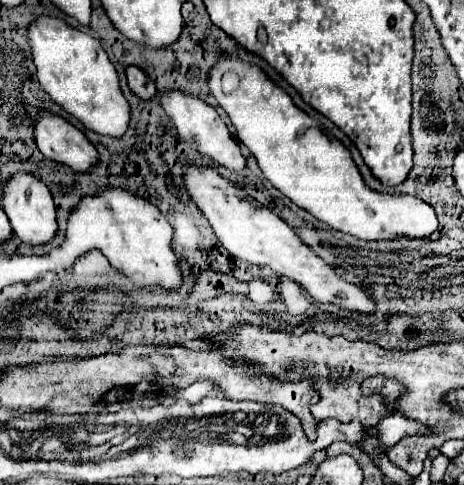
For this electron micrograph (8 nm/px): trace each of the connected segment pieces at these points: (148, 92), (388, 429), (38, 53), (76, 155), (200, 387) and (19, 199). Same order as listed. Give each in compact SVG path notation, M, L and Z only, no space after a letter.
M127 66L125 74L127 74L127 82L129 82L129 88L133 90L133 94L137 94L143 100L153 98L155 82L151 82L151 78L147 78L147 74L139 66Z
M389 416L385 418L379 426L379 446L385 452L389 446L399 442L403 436L413 436L413 434L427 434L427 428L415 420L407 420L403 416Z
M39 16L35 18L27 28L27 40L31 44L31 56L33 64L37 68L37 78L41 88L57 102L61 104L71 116L75 116L85 128L107 134L107 136L121 136L127 130L129 124L129 104L119 88L117 72L107 56L107 52L101 48L101 42L77 28L71 28L65 20L53 18L53 16Z
M41 108L33 124L35 144L45 158L67 164L79 172L97 164L97 152L85 134L69 120Z
M195 382L195 386L187 386L187 390L179 390L179 394L175 394L173 402L185 400L185 402L189 402L189 404L197 404L197 402L201 402L207 394L215 394L215 388L211 386L211 382Z
M17 170L5 184L3 184L3 196L1 196L1 208L7 214L13 232L27 244L45 244L53 238L57 224L55 224L55 206L49 188L43 184L43 180L27 170Z

